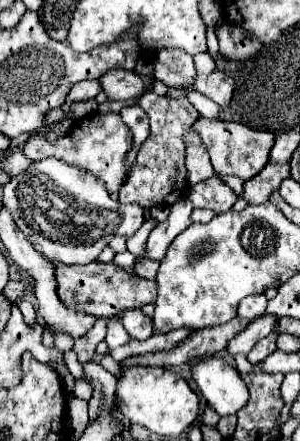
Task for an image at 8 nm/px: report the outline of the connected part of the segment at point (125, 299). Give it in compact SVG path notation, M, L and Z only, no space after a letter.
M97 261L87 265L55 263L55 279L57 279L57 295L63 301L63 305L79 313L89 313L93 317L111 317L127 309L143 307L147 303L155 305L157 299L155 281L125 271L115 263L97 263Z

